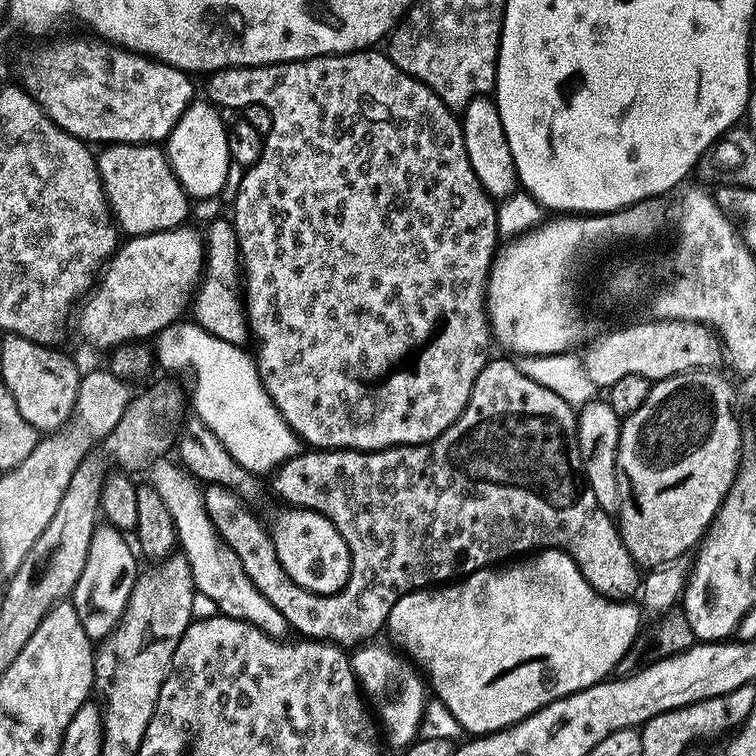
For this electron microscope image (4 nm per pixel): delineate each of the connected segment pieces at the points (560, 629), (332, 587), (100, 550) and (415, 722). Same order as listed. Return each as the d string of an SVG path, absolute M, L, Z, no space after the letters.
M545 548L521 559L519 562L509 563L507 566L489 566L481 568L478 572L457 579L455 582L445 583L443 586L429 586L414 592L407 592L398 602L394 602L394 610L390 610L388 623L386 625L387 635L392 635L401 644L403 655L417 669L422 670L427 683L434 691L435 699L440 700L458 718L461 729L473 737L486 736L489 732L500 732L509 728L519 720L524 720L530 714L534 714L542 706L550 702L560 700L563 696L569 696L575 692L581 692L599 684L601 680L607 680L613 675L616 663L626 654L628 647L637 641L636 631L640 628L641 609L635 608L632 602L625 602L620 598L603 596L578 570L578 566L570 558L568 552L562 552L558 548Z
M290 506L283 509L270 526L275 552L287 576L312 593L329 596L344 588L352 574L352 555L342 534L320 512Z
M97 527L90 542L90 554L86 554L86 566L82 570L82 578L78 578L72 591L71 604L77 612L82 630L92 642L105 640L116 629L126 610L126 602L136 585L138 556L133 545L128 545L128 540L129 537L119 528Z
M376 642L365 643L351 653L352 669L367 703L371 705L374 712L376 707L375 715L378 720L380 715L379 723L382 728L384 723L389 742L397 750L403 750L417 739L420 730L420 719L426 703L426 695L424 696L426 680L403 655L395 656L386 645L372 643Z

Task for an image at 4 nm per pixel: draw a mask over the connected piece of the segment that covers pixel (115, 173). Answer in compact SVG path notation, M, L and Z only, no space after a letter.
M112 144L105 145L102 150L97 153L96 168L113 219L125 235L165 232L179 228L187 221L191 197L173 174L168 157L159 145Z

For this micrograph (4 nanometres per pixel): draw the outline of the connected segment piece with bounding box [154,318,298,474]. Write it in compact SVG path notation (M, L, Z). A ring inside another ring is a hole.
M184 318L175 324L171 324L166 330L162 330L160 335L155 337L154 340L154 355L156 358L157 365L162 369L165 368L165 373L168 374L176 374L172 372L184 372L189 368L192 371L192 392L190 388L190 404L196 407L194 410L195 415L201 418L206 426L210 428L218 436L221 440L222 445L225 446L226 450L233 455L234 459L237 460L246 470L255 474L262 474L262 472L271 473L273 469L277 466L284 463L285 460L292 459L293 456L297 455L298 447L296 448L296 444L298 445L298 437L295 432L293 432L292 428L286 421L282 418L282 414L277 408L274 406L274 402L272 399L268 397L268 392L264 389L264 383L260 380L260 371L256 368L256 361L253 359L251 355L248 356L244 353L245 349L241 347L239 344L231 344L230 342L226 342L222 338L218 338L217 336L212 336L206 330L202 330L202 326L198 326L191 319Z

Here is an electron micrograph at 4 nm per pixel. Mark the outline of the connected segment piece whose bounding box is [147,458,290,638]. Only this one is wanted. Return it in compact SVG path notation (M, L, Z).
M168 458L153 461L147 473L147 481L158 492L175 520L178 544L190 562L192 581L196 584L197 593L205 595L217 613L250 622L268 636L287 637L290 629L286 618L282 618L282 614L278 614L278 610L274 610L274 606L270 606L270 602L262 598L254 582L250 582L238 554L234 554L232 547L225 544L217 528L210 522L201 485L181 465L170 461Z

